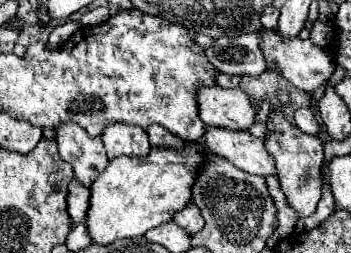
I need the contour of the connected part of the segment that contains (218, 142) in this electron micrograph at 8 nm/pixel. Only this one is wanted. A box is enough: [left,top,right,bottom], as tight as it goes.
[203,128,273,176]

